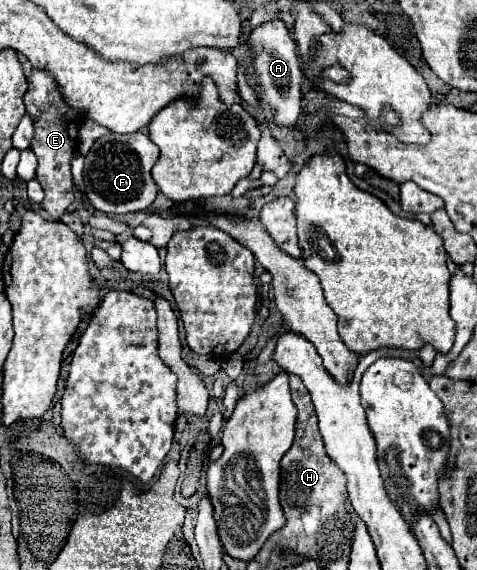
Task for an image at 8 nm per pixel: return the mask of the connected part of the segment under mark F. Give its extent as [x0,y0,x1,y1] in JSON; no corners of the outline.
[83,131,159,215]

